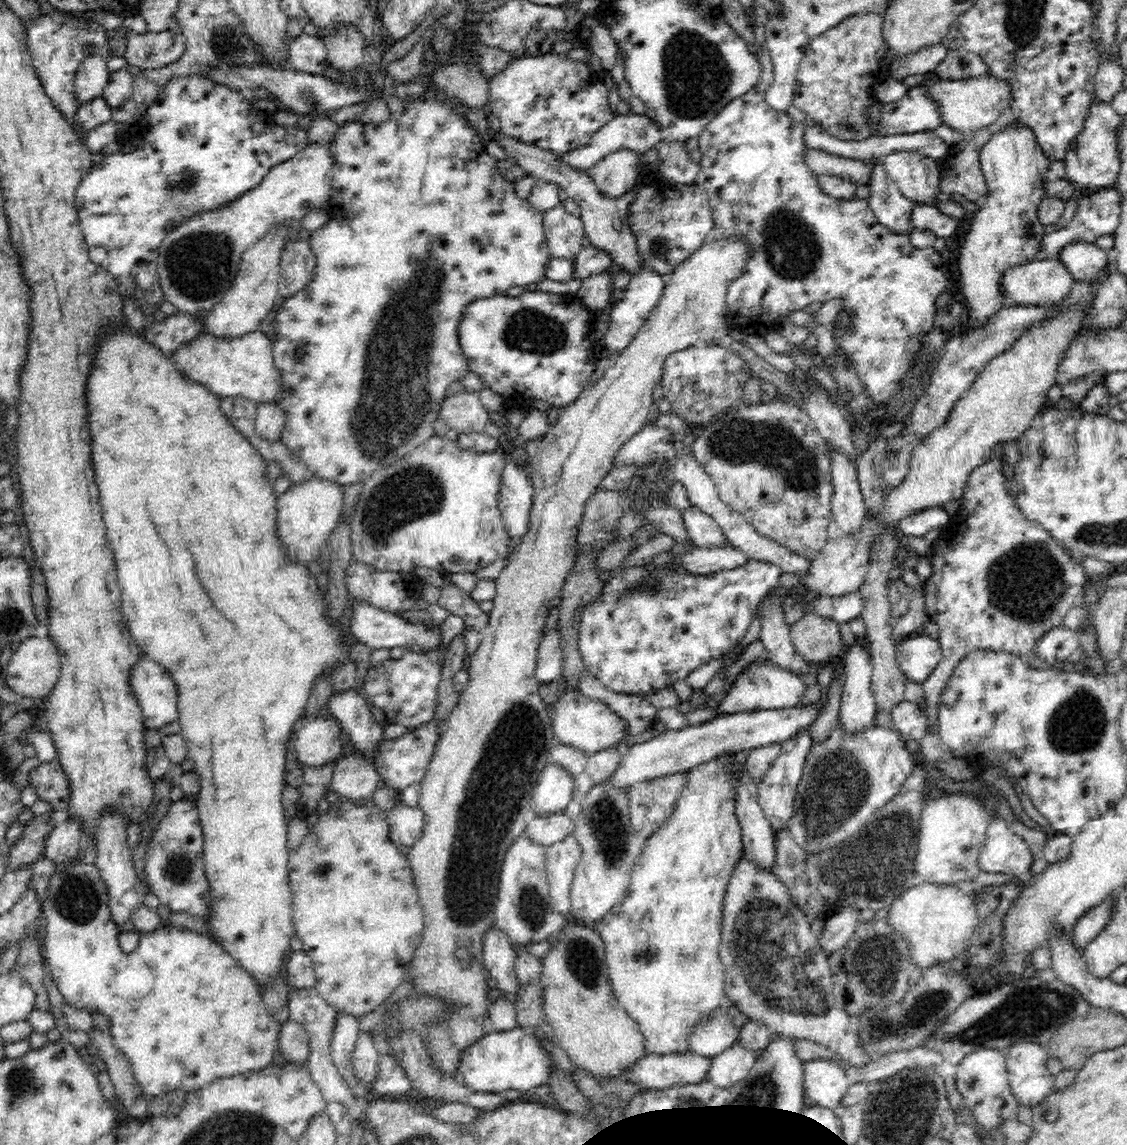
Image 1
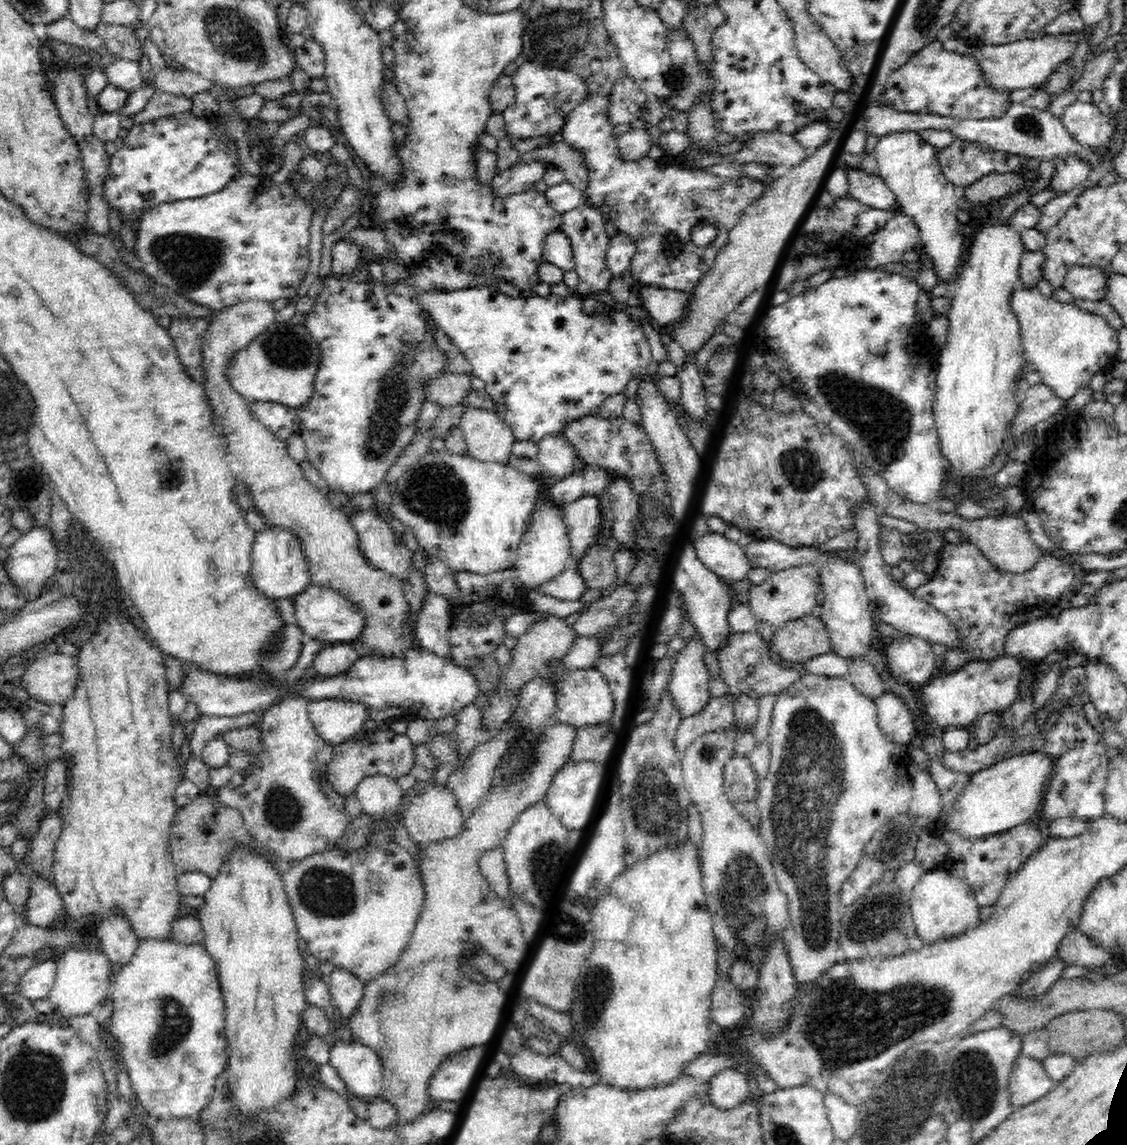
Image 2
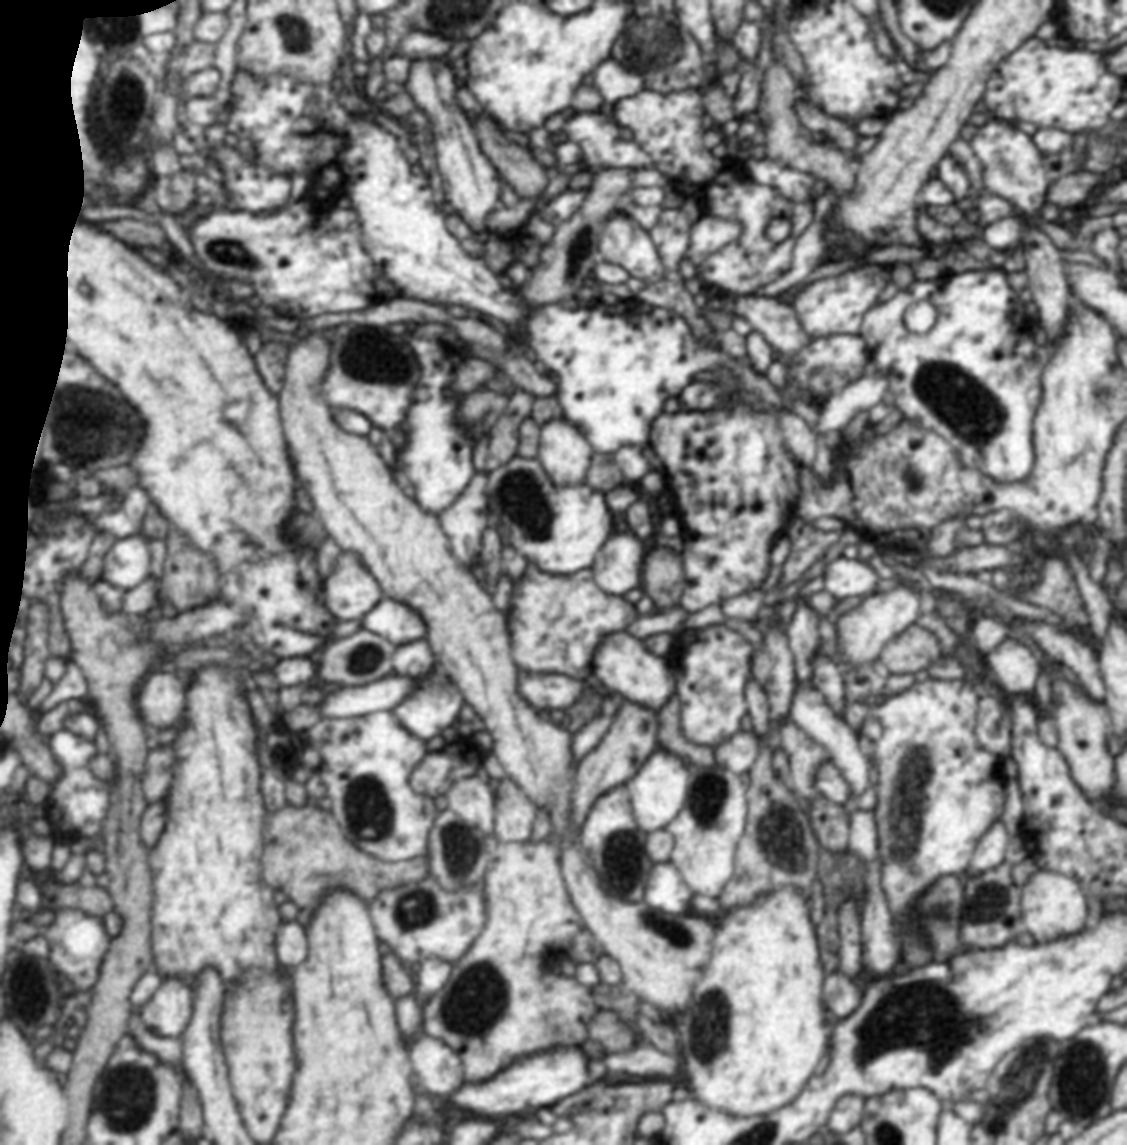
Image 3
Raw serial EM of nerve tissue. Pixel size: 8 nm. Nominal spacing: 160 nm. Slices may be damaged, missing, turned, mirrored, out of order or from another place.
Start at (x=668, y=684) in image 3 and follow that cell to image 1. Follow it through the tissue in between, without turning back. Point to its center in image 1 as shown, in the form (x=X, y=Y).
(x=577, y=721)

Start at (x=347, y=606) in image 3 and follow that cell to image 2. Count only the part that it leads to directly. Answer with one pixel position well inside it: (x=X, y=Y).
(x=279, y=571)

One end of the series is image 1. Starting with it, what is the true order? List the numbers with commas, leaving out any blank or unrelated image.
1, 2, 3

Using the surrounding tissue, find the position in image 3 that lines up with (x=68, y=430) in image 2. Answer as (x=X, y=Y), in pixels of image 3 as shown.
(x=154, y=445)

